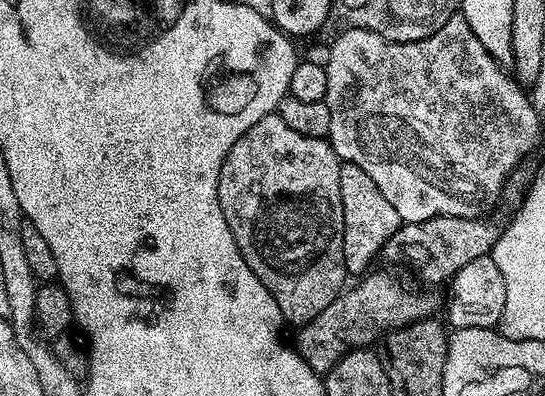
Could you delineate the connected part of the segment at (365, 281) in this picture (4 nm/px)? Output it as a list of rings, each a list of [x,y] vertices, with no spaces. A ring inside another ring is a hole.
[[[372,273],[362,276],[358,280],[362,281],[353,290],[350,288],[342,292],[337,300],[332,301],[328,307],[323,307],[315,319],[296,330],[295,348],[317,373],[328,373],[334,363],[347,352],[347,347],[359,349],[376,346],[376,341],[378,344],[386,333],[436,314],[437,297],[433,294],[436,292],[401,293],[401,285],[395,278],[388,277],[385,273]]]

